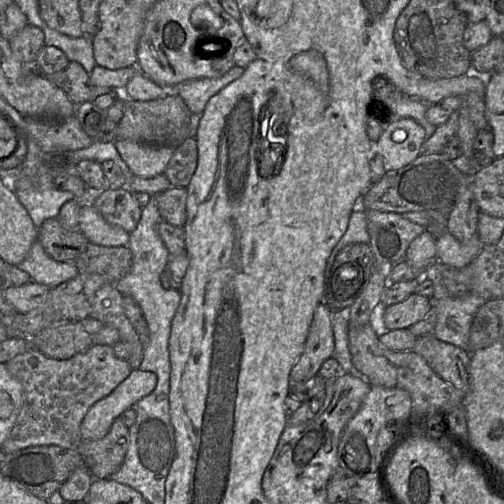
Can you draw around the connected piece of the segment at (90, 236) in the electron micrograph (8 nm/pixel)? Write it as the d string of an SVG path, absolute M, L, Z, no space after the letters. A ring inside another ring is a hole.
M91 198L81 205L78 230L83 233L89 243L100 246L128 247L130 233L108 223L93 206Z

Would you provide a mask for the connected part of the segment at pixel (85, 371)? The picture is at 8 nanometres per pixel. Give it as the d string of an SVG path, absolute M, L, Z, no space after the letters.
M99 344L67 360L49 358L31 347L5 364L23 385L21 411L1 448L5 453L45 445L77 449L82 442L81 423L90 407L109 395L133 370L127 360L115 356L112 346Z

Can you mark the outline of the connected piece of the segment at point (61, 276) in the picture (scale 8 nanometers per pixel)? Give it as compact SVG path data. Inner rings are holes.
M35 242L18 268L28 273L32 281L55 288L74 278L78 269L74 263L52 259L39 242Z

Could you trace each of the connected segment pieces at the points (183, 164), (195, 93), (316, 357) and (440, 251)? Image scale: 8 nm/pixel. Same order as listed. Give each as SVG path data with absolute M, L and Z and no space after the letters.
M195 137L187 138L175 151L164 171L172 187L187 188L198 163L198 148Z
M234 66L219 78L202 78L182 82L175 86L161 86L168 93L180 96L191 114L202 114L207 102L227 85L237 80L244 73L245 68Z
M320 302L315 309L304 350L289 375L290 388L318 374L322 364L333 356L335 339L332 313Z
M448 231L437 237L437 261L454 268L468 265L483 249L477 233L466 244L460 243Z

